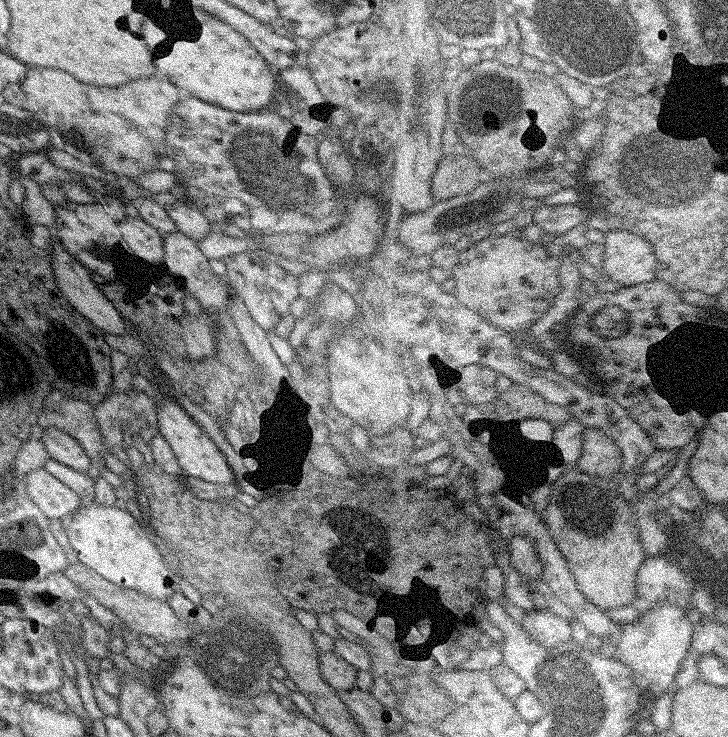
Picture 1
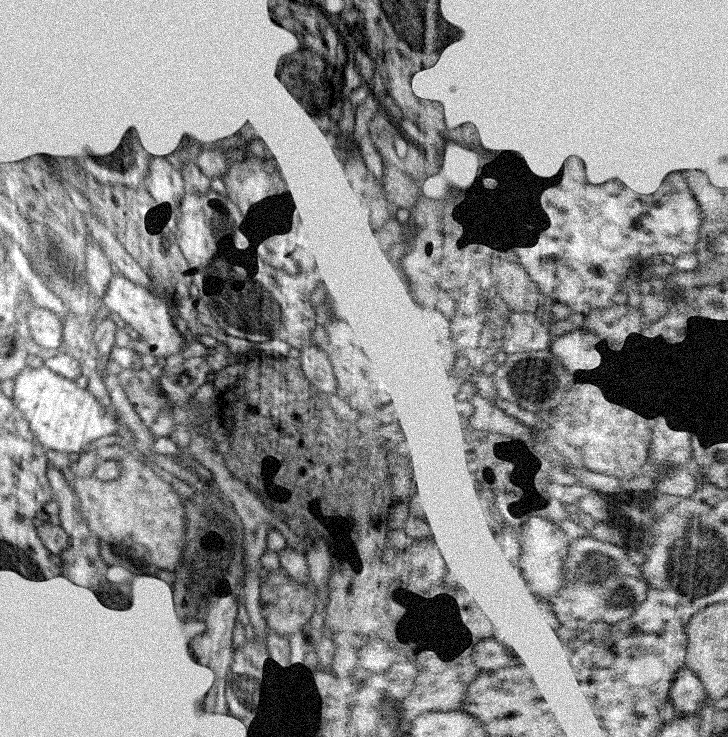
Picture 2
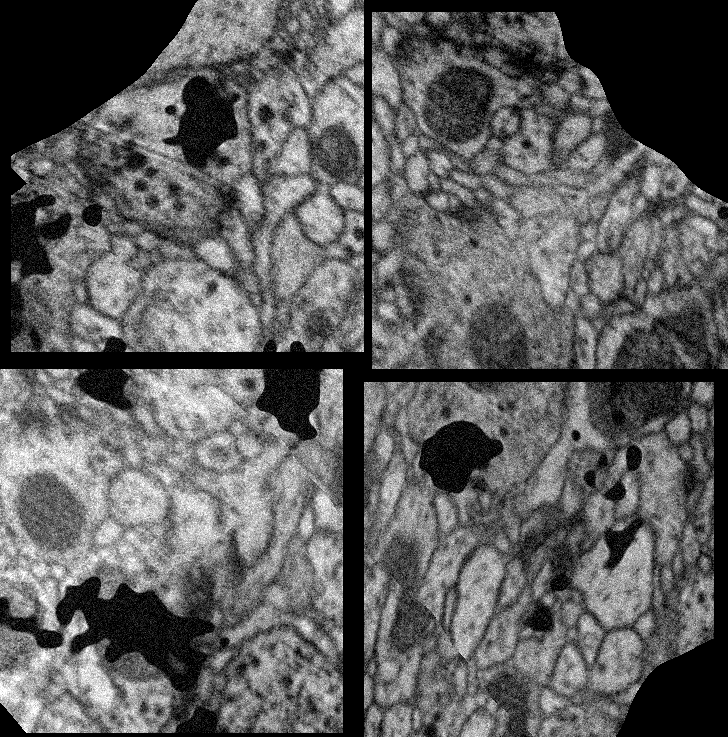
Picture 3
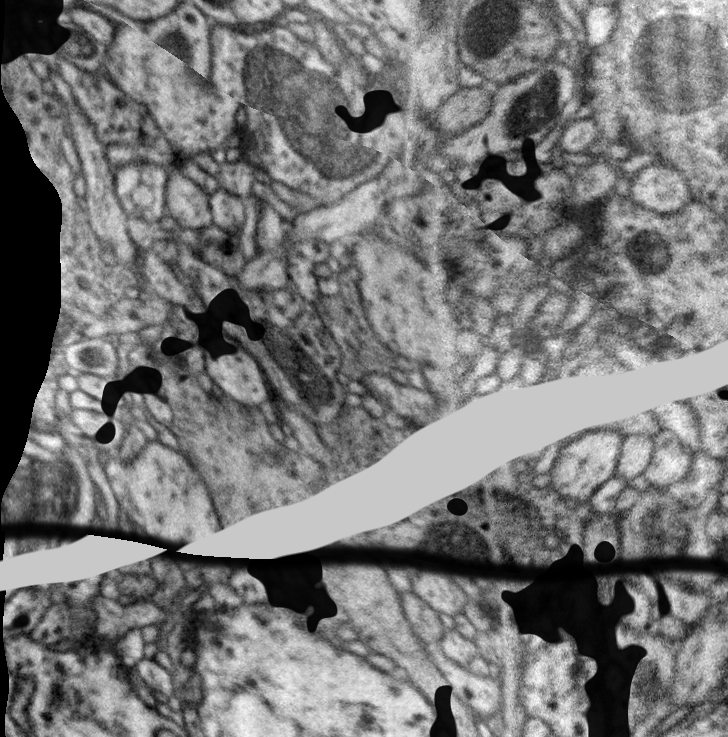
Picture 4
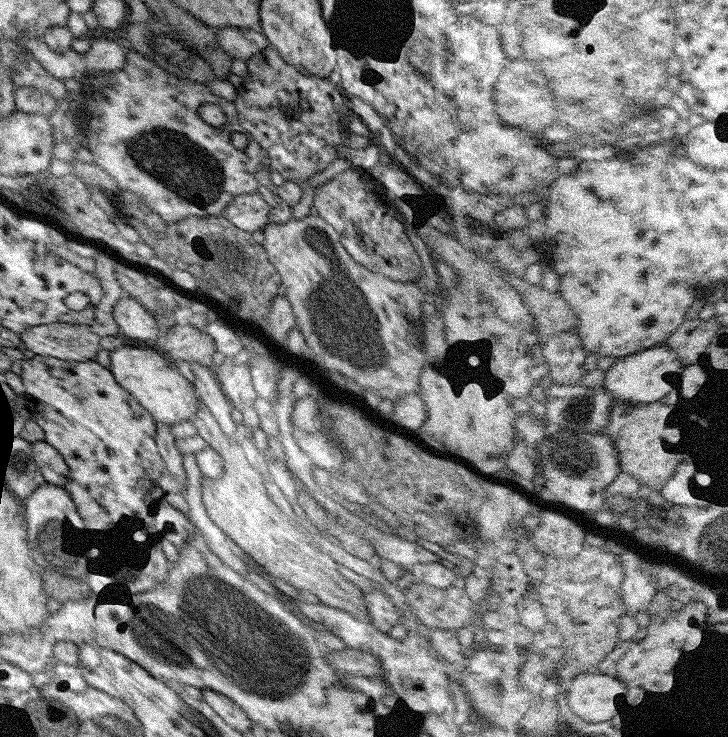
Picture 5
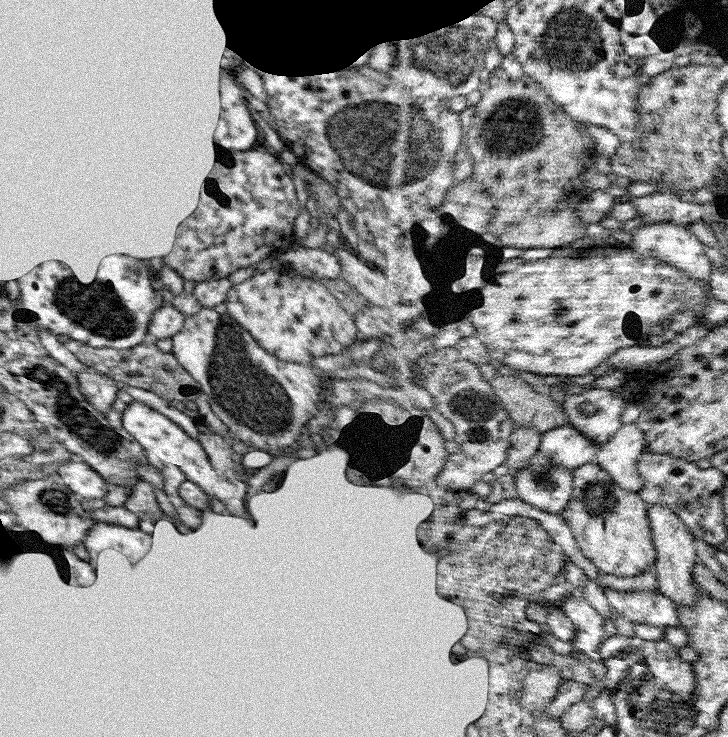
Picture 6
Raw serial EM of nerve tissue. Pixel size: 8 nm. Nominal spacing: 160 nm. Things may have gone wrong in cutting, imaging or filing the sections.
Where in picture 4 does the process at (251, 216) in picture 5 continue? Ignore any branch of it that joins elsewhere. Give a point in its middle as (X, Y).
(184, 202)

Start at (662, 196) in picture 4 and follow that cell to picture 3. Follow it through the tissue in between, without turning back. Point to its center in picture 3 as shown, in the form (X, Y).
(113, 280)

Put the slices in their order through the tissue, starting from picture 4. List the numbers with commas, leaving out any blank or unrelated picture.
4, 1, 3, 6, 2, 5

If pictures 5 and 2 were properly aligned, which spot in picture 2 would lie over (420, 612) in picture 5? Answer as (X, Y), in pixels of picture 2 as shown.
(269, 614)

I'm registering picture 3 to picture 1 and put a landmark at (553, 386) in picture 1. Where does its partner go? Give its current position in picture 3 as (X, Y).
(270, 232)

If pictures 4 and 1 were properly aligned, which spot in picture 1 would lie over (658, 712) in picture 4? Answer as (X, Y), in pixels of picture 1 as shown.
(586, 736)

